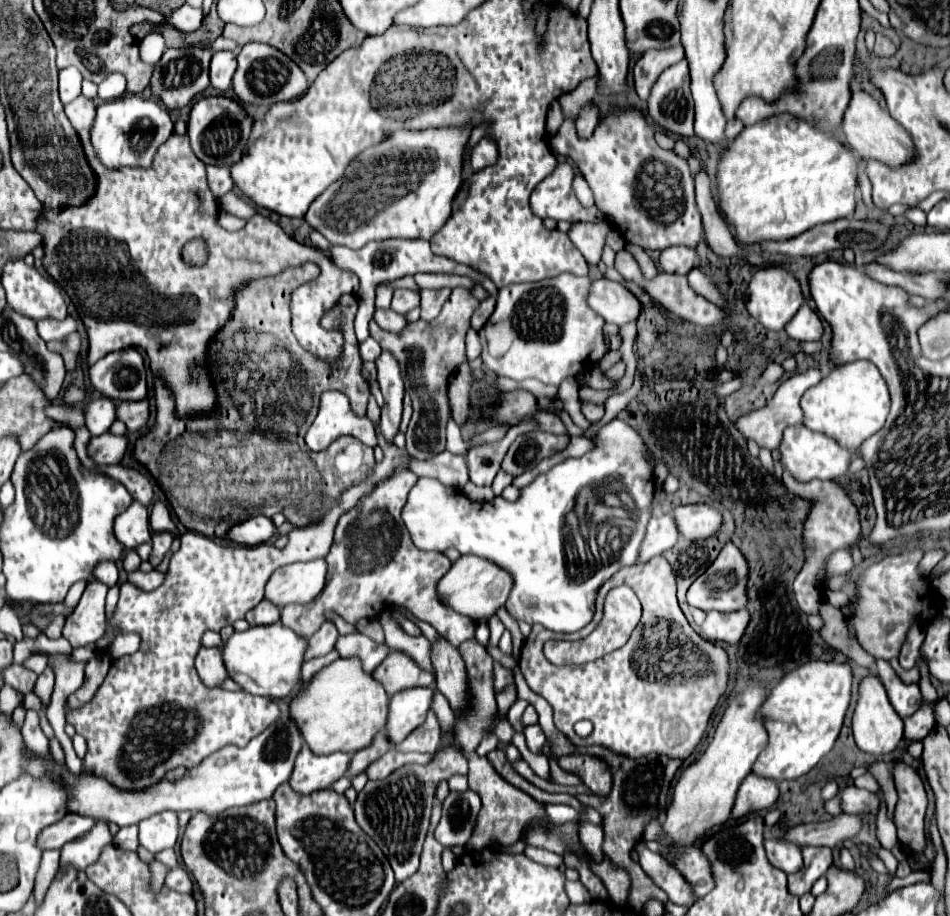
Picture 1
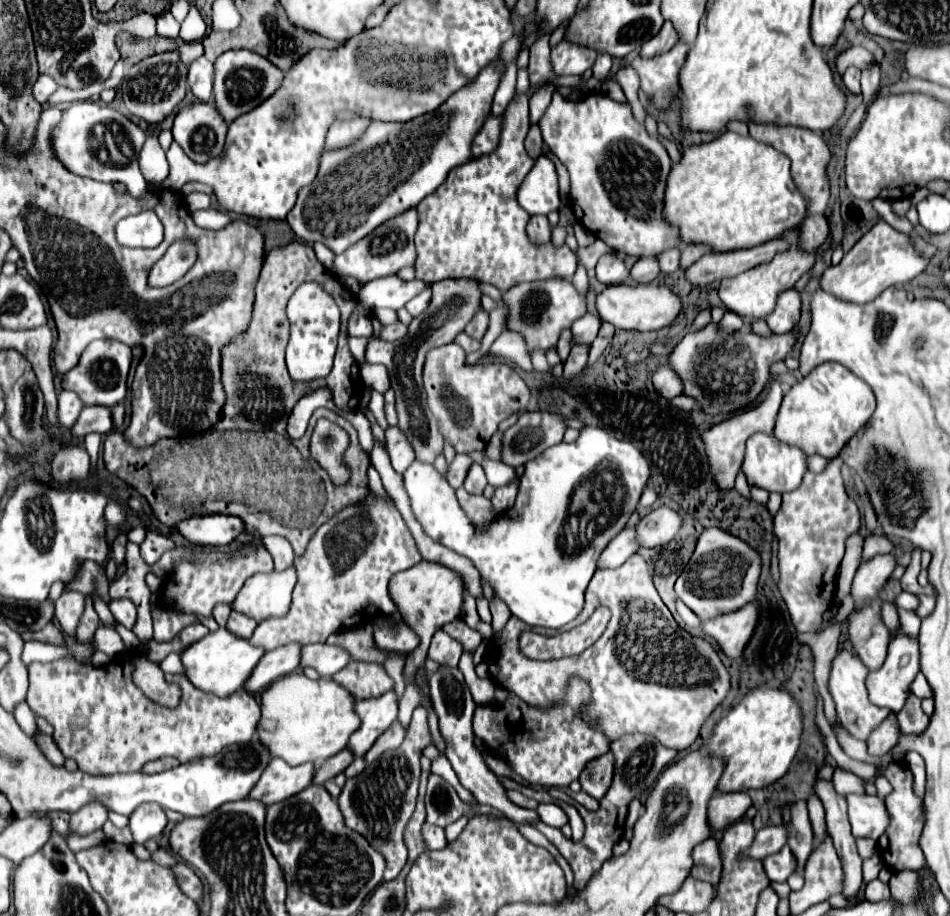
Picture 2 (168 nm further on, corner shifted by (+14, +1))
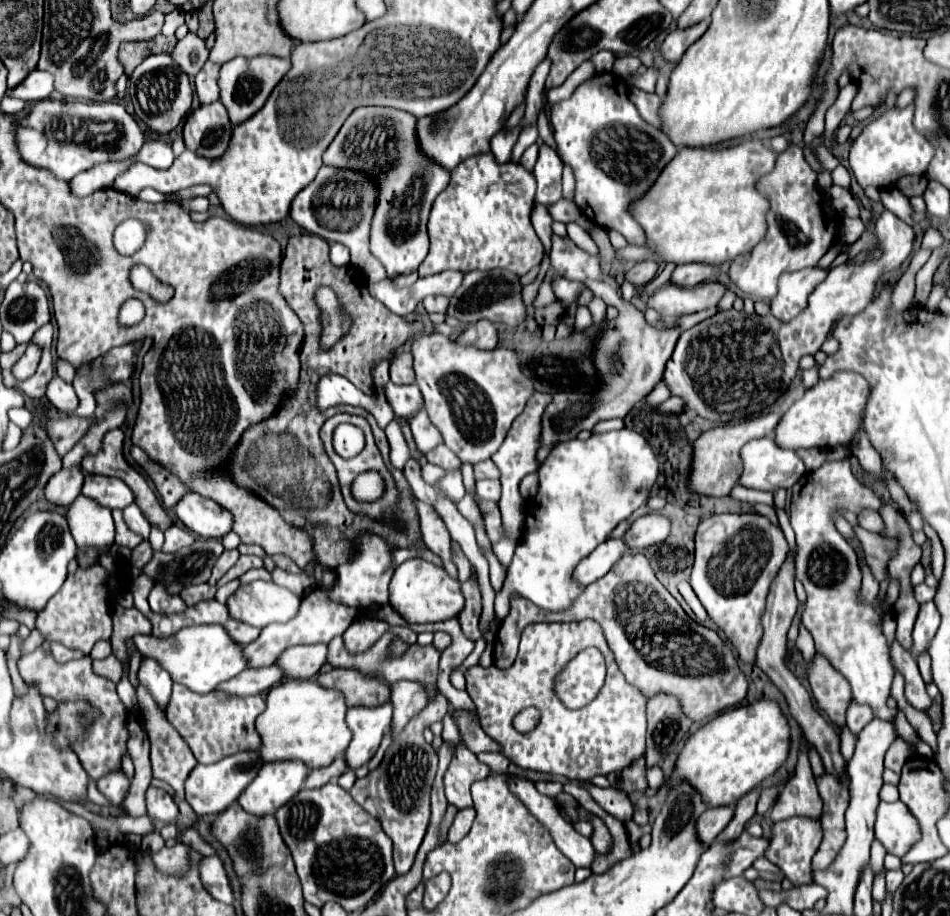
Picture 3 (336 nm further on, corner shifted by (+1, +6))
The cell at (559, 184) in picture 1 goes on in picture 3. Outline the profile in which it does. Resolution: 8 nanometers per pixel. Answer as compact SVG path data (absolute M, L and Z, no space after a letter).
M543 144L539 148L539 160L533 168L537 180L535 202L551 206L557 200L561 200L561 170L563 170L561 158L555 154L555 150Z

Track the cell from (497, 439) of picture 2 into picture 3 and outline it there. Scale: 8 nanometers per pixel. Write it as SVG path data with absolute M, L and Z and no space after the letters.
M535 392L529 398L525 410L515 418L515 422L513 422L505 442L501 444L501 448L491 456L491 460L495 462L495 466L501 472L501 500L499 500L499 508L501 508L501 516L503 516L503 538L497 544L493 544L493 552L495 552L497 560L501 562L501 566L505 570L509 568L513 552L515 552L515 546L519 544L519 538L523 534L525 514L523 514L523 502L519 502L519 482L523 480L523 476L527 476L527 474L531 474L531 472L535 472L539 468L537 460L535 460L535 452L539 450L537 432L539 432L539 426L541 426L543 410L549 404L549 400L551 400L549 394Z

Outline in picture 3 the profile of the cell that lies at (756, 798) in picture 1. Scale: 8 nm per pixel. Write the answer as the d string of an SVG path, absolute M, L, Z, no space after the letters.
M713 806L707 808L701 814L701 820L697 820L697 834L705 844L711 844L719 832L725 830L725 826L733 820L735 816L735 806Z

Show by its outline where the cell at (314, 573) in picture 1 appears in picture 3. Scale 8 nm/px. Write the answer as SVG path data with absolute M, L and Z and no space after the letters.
M255 580L243 584L227 600L229 616L247 622L255 628L265 628L271 622L287 622L299 612L301 598L275 582Z

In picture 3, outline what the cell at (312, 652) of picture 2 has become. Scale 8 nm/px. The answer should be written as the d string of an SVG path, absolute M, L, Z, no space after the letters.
M301 644L287 648L277 662L285 668L287 678L315 678L327 662L327 644Z

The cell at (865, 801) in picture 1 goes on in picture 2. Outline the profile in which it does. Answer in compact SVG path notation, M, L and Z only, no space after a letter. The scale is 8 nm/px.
M846 795L848 817L854 837L870 837L878 841L888 829L888 811L884 799L872 795Z

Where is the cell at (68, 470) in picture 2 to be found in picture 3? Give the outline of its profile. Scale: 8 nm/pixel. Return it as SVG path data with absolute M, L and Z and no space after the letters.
M81 466L61 468L57 474L49 478L45 486L45 498L59 506L67 506L81 494L83 482L85 482L85 470Z

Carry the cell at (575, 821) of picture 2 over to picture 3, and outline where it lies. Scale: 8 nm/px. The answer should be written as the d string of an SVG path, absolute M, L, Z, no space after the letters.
M589 812L589 822L593 826L593 834L591 834L591 842L595 846L595 850L601 854L601 852L607 852L609 850L609 830L605 828L605 824L599 820L597 814L591 814Z

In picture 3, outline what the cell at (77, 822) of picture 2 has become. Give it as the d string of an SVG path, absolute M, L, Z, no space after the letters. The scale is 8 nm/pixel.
M113 772L113 776L99 778L97 788L109 800L109 806L117 808L117 806L121 806L123 798L125 798L125 792L129 788L129 780L125 778L123 772Z

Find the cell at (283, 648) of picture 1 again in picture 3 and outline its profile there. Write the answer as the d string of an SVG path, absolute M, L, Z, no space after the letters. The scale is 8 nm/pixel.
M201 624L197 628L183 628L183 632L177 632L177 636L169 640L157 640L155 636L135 634L133 642L141 654L159 660L161 666L171 674L173 682L179 682L199 694L215 690L219 684L235 678L249 666L249 660L243 654L243 646L237 644L223 626Z

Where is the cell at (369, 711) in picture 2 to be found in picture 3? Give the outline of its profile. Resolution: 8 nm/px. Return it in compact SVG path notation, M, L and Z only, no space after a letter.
M385 702L377 708L367 706L351 706L347 710L347 724L353 732L353 740L345 752L345 760L349 760L349 768L359 768L371 760L375 750L379 748L383 734L387 732L393 718L393 704Z

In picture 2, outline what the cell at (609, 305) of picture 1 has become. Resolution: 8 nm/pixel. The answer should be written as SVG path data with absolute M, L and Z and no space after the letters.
M614 285L606 287L596 297L596 307L602 321L614 323L616 329L658 331L668 327L682 311L682 299L666 285Z

